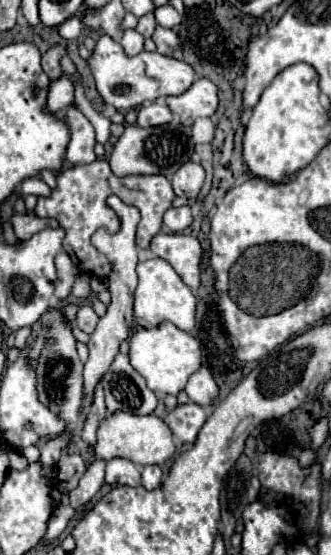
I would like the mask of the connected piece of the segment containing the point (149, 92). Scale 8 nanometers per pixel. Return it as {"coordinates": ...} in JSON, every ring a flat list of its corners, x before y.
{"coordinates":[[102,33,88,57,88,67,96,79,98,93,108,105,114,105,116,109,132,109,144,101,154,101,166,95,180,95,194,83,194,69,184,61,148,51,142,51,136,57,126,57,122,51,124,49,112,37]]}

